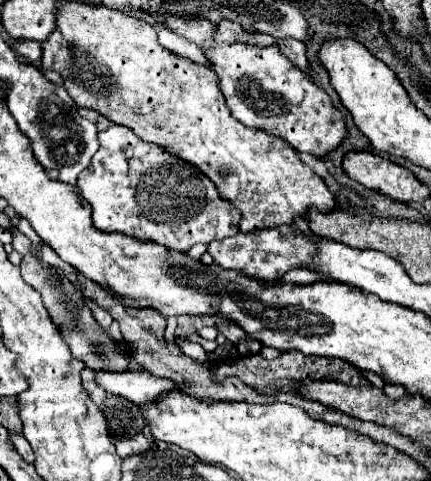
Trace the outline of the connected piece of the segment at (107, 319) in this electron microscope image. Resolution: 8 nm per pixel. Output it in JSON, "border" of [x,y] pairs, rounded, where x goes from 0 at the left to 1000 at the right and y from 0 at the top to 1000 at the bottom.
{"border":[[[195,613],[190,615],[202,636],[211,640],[220,663],[230,669],[230,674],[234,674],[241,684],[251,684],[262,669],[258,655],[234,638],[225,636],[225,632],[220,632],[211,622],[197,620]]]}

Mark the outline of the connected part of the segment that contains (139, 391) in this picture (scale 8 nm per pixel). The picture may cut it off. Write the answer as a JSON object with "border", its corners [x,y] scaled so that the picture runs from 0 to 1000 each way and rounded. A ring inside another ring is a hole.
{"border":[[[341,769],[304,773],[225,773],[225,794],[258,819],[285,823],[313,840],[346,840],[374,819],[420,811],[420,798],[392,786],[369,786]]]}

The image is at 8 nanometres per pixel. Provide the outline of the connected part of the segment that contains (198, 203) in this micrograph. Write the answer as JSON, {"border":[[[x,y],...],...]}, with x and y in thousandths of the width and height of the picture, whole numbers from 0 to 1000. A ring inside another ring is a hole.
{"border":[[[271,258],[244,274],[230,274],[230,299],[234,304],[211,328],[211,341],[188,358],[179,378],[188,412],[206,420],[216,437],[216,466],[225,478],[281,482],[318,499],[350,499],[383,511],[387,520],[411,524],[434,524],[452,507],[485,507],[555,482],[559,441],[541,428],[541,420],[531,424],[531,416],[508,407],[499,383],[457,345],[364,299],[332,295],[309,279],[309,270]]]}

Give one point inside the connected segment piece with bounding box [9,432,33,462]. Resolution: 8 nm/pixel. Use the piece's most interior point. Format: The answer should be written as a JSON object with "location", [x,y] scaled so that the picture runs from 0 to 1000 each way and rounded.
{"location":[49,925]}

